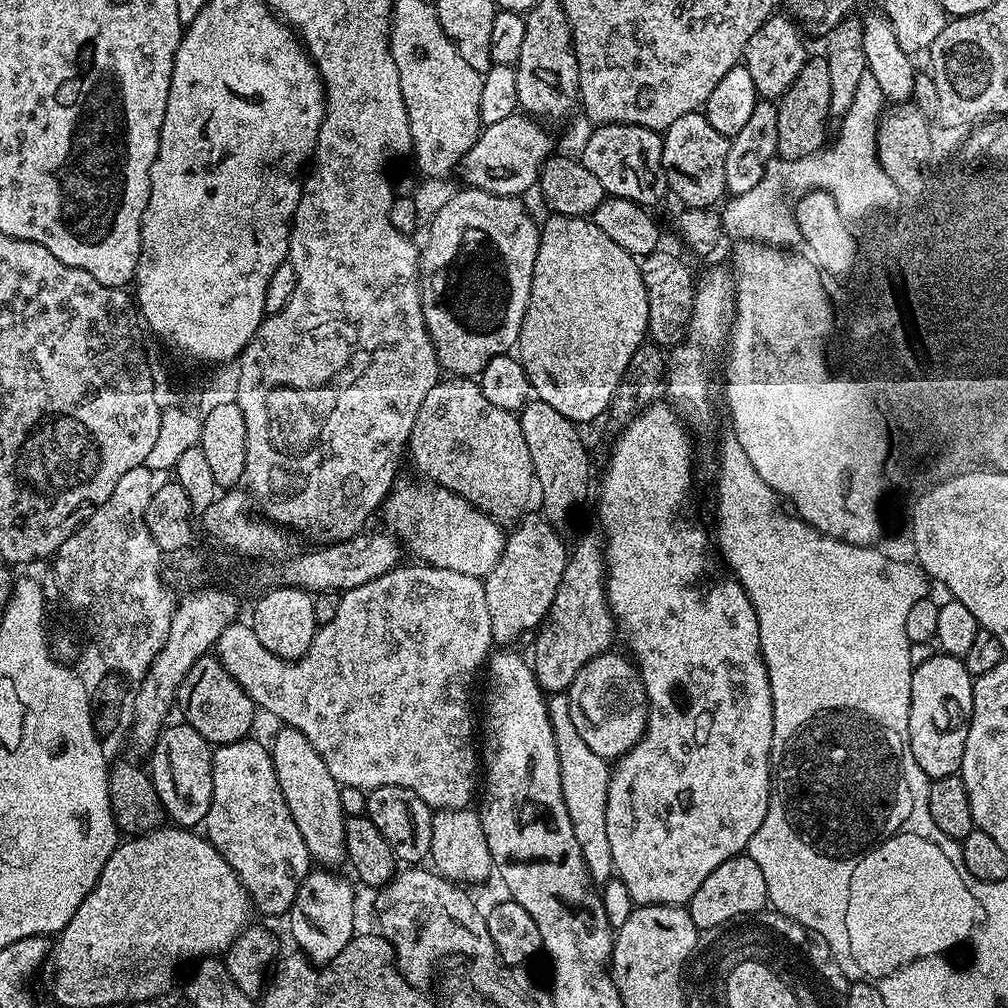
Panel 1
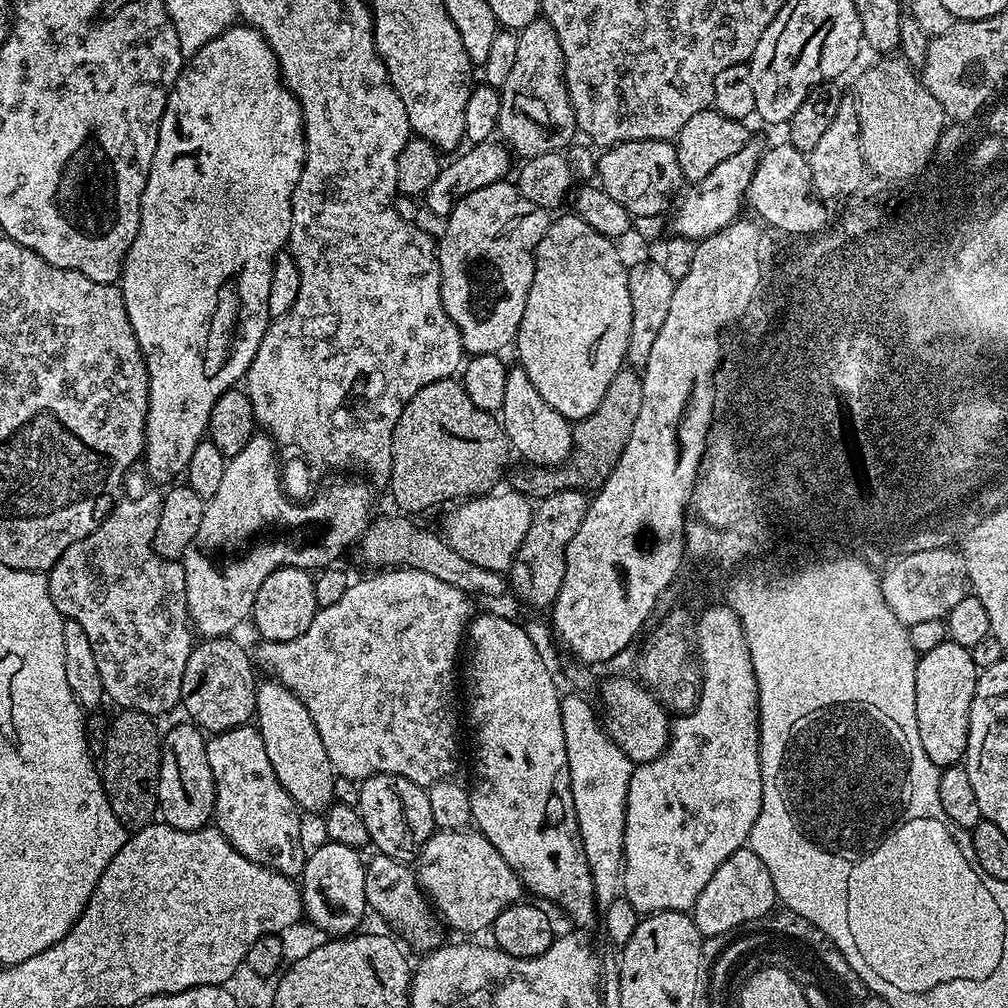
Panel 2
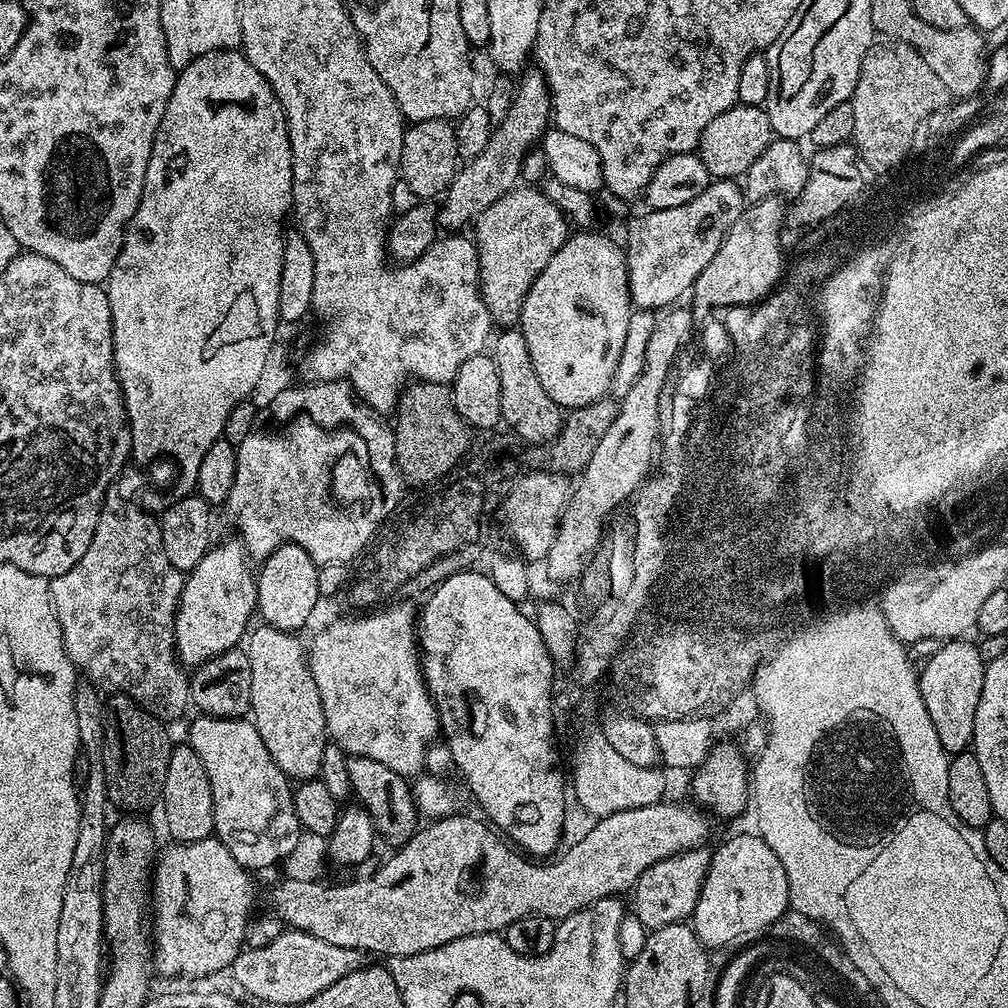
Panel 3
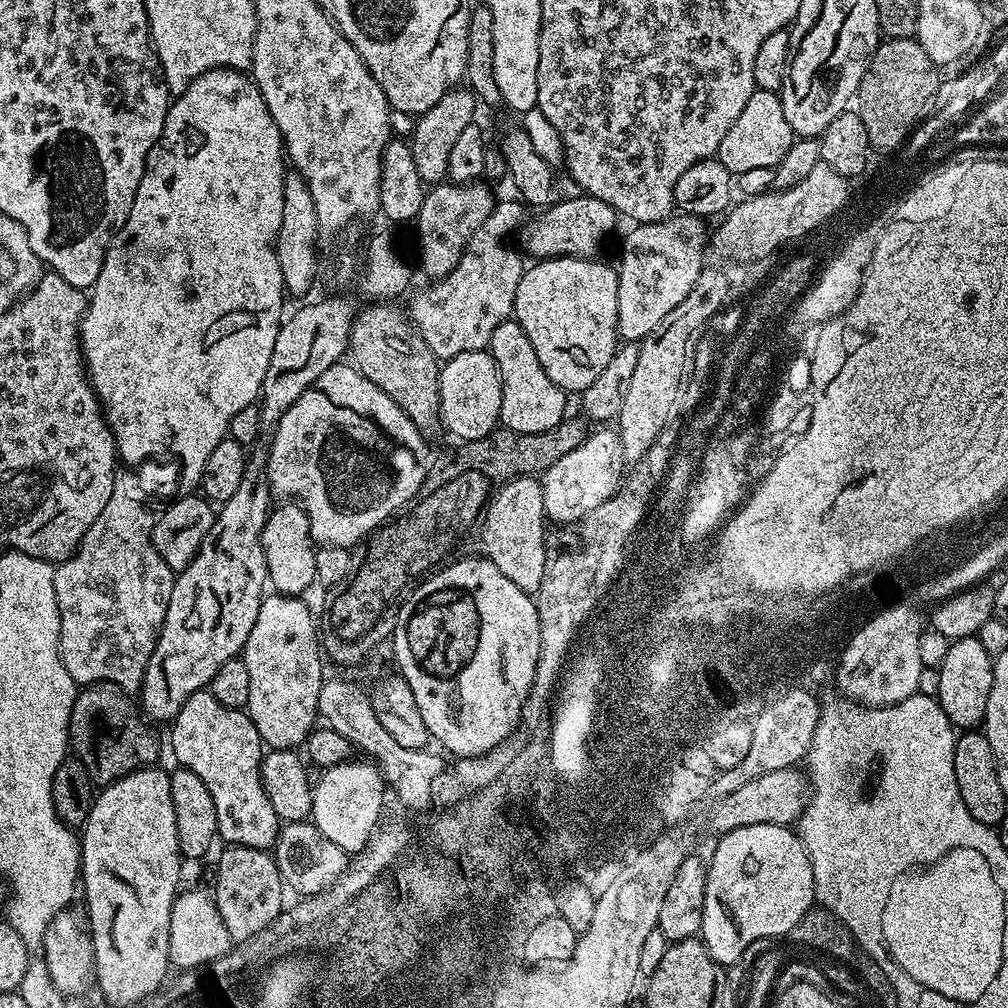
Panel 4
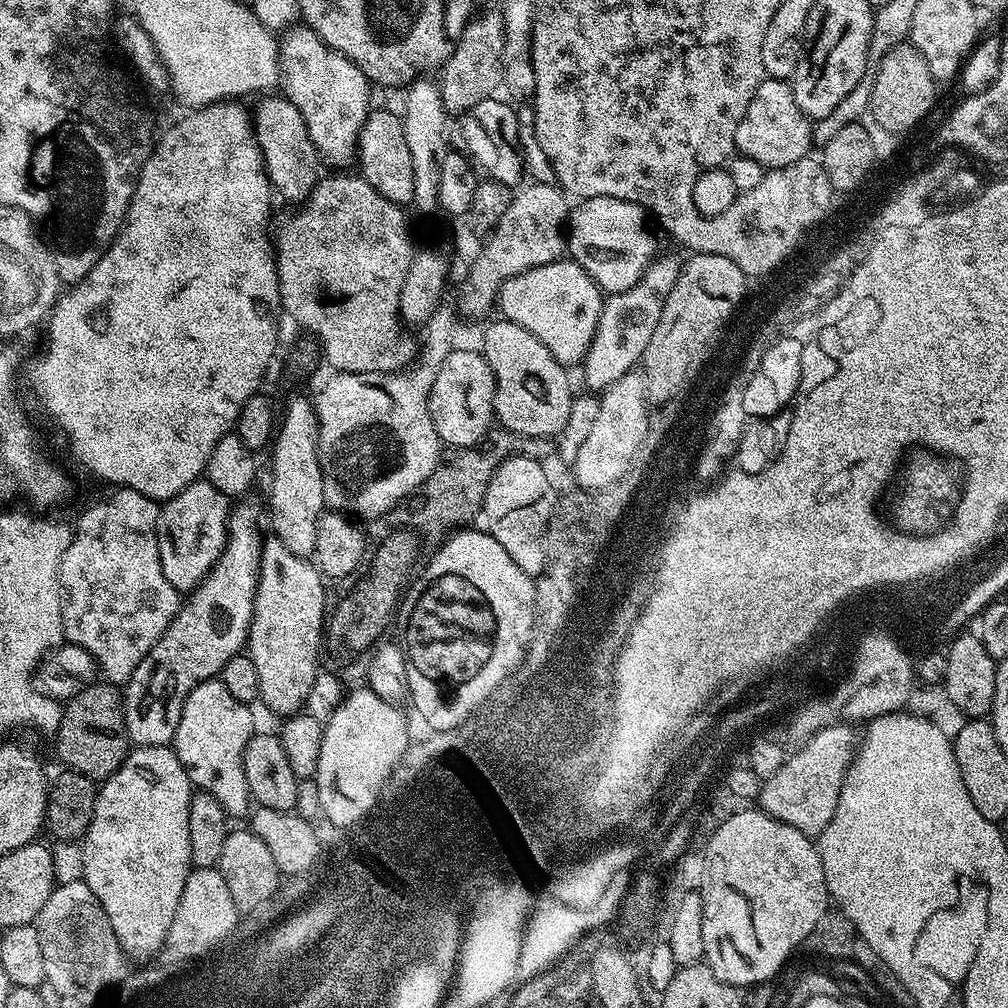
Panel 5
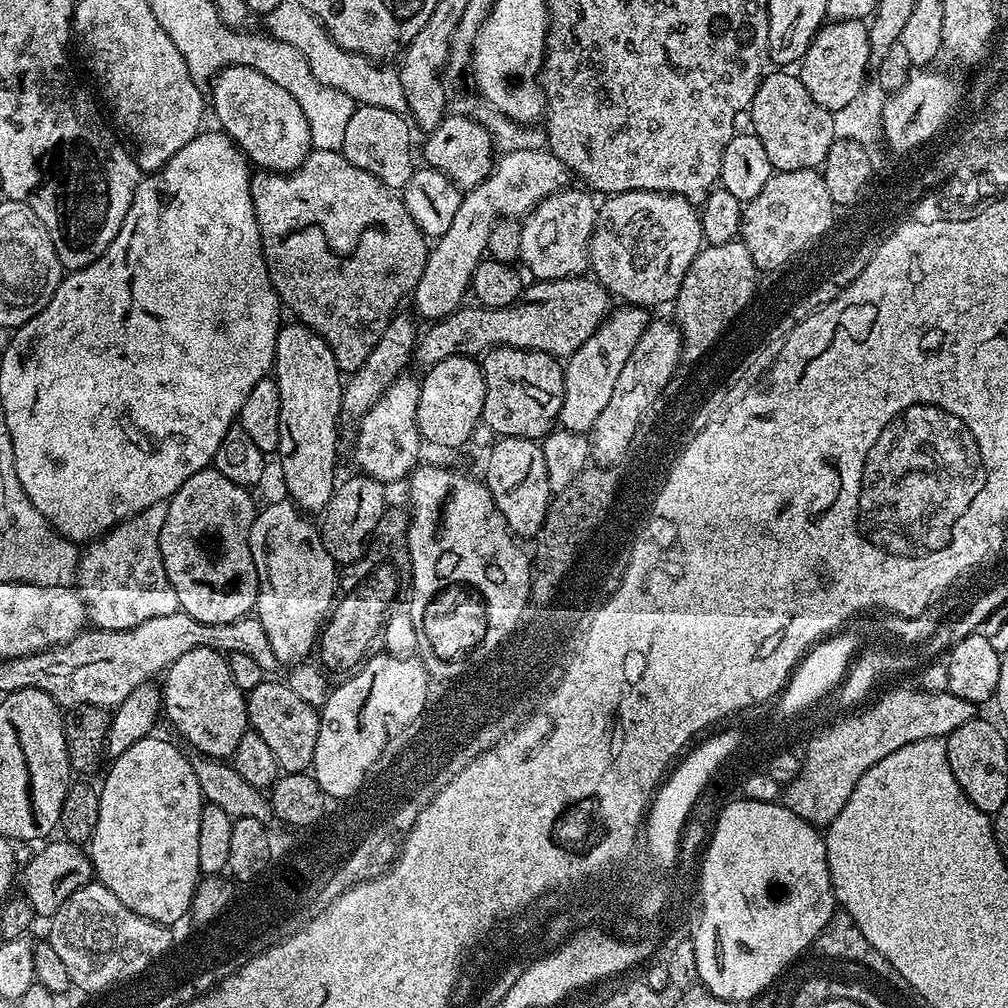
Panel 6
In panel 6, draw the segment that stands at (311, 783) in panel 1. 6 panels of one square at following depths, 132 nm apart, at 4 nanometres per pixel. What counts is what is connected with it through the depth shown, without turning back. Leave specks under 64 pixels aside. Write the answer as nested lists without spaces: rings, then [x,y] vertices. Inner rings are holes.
[[[281,498],[257,511],[248,531],[250,554],[258,574],[254,616],[260,620],[279,663],[293,666],[313,655],[325,620],[337,599],[338,565],[322,546],[317,525],[291,500]]]

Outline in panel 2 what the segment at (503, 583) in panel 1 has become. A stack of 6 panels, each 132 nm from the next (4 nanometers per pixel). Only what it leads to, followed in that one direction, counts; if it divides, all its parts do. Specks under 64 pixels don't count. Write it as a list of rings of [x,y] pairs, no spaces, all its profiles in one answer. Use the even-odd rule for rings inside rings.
[[[561,490],[558,494],[543,497],[539,502],[541,504],[537,503],[532,513],[530,530],[526,530],[526,538],[512,559],[506,576],[511,591],[516,591],[518,599],[536,608],[547,609],[558,598],[558,590],[562,590],[562,578],[566,574],[566,550],[586,514],[590,500],[583,491]]]

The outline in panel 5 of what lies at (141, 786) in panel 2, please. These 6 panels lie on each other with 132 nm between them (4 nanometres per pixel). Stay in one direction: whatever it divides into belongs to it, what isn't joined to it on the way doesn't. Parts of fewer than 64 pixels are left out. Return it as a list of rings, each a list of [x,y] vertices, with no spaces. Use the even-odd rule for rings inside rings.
[[[93,682],[63,705],[64,713],[54,733],[56,756],[65,769],[86,774],[93,782],[103,782],[128,757],[130,741],[124,721],[121,689],[111,682]]]

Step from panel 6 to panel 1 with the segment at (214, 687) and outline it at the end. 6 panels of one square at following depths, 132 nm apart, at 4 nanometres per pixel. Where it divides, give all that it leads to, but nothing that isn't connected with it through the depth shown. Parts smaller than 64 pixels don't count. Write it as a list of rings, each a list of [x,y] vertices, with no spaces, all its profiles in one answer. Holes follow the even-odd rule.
[[[252,739],[222,744],[213,751],[214,790],[202,828],[218,854],[236,872],[255,911],[283,917],[291,912],[300,884],[308,877],[310,857],[290,814],[290,806],[282,798],[272,753]]]

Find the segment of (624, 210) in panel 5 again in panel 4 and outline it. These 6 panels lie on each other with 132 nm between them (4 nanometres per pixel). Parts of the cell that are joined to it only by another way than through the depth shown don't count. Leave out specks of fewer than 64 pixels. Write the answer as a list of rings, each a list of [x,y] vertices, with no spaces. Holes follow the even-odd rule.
[[[587,194],[561,198],[557,204],[537,211],[535,215],[518,232],[518,240],[520,236],[524,243],[523,251],[529,257],[532,255],[532,258],[595,257],[599,253],[596,251],[607,242],[608,235],[615,230],[618,221],[617,212],[609,204]]]

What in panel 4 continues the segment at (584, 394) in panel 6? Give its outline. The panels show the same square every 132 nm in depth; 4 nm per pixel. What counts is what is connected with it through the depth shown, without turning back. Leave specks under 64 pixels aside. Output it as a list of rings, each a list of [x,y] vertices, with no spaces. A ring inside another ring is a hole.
[[[673,214],[667,220],[636,224],[628,232],[624,245],[620,248],[620,264],[618,263],[618,326],[619,339],[624,342],[645,340],[694,290],[694,282],[698,282],[698,274],[706,266],[704,260],[704,244],[706,248],[705,221],[691,214]]]

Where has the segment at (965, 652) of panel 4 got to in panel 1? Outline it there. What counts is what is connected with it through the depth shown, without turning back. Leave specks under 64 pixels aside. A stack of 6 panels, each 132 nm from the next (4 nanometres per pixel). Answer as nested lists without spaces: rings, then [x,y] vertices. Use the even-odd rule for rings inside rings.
[[[935,654],[912,669],[910,682],[910,714],[908,733],[914,762],[922,766],[929,781],[955,776],[962,766],[962,754],[966,754],[966,734],[972,721],[974,694],[973,676],[968,673],[959,656]]]

